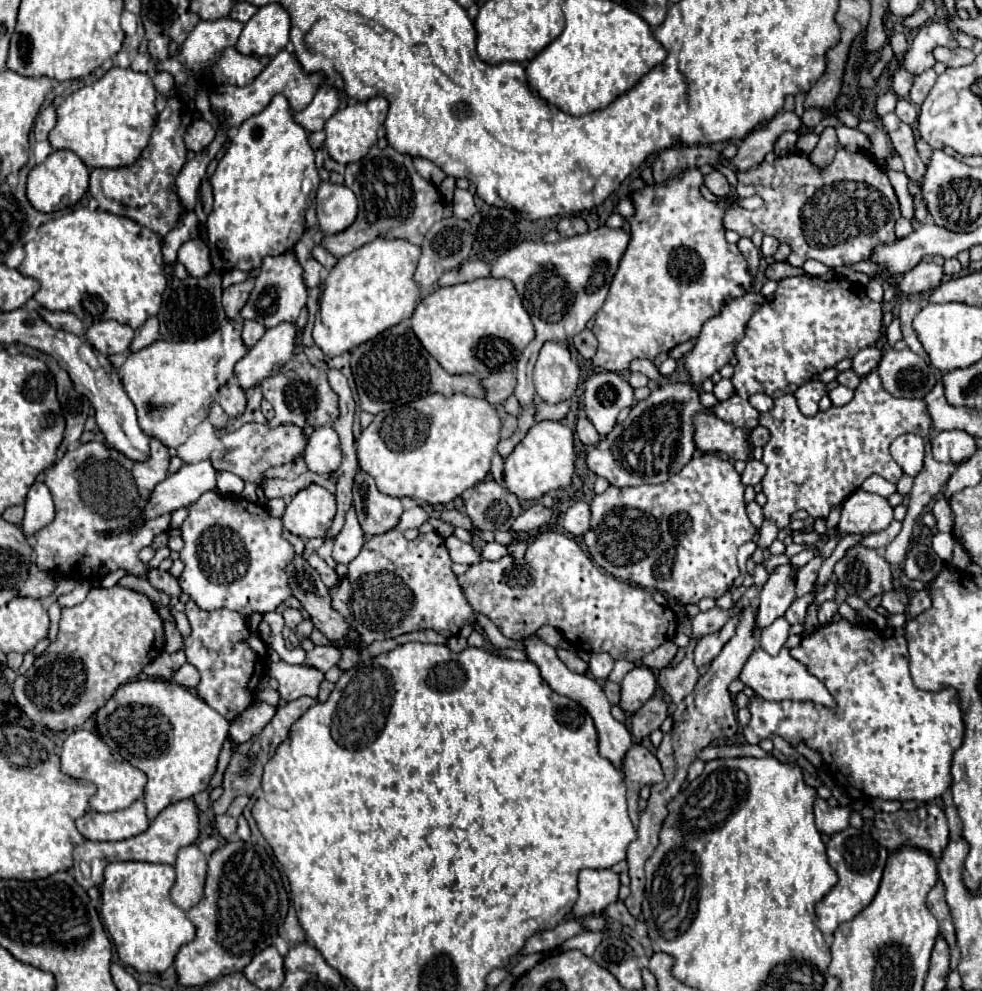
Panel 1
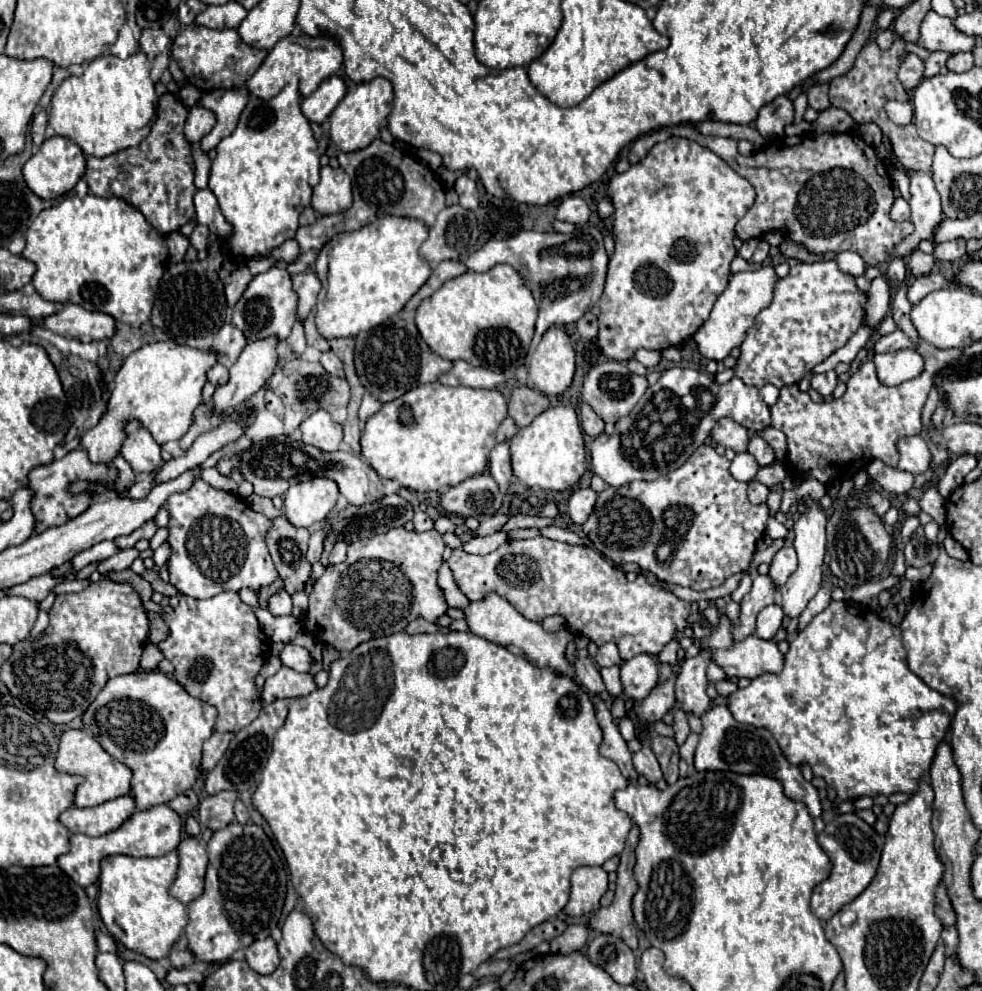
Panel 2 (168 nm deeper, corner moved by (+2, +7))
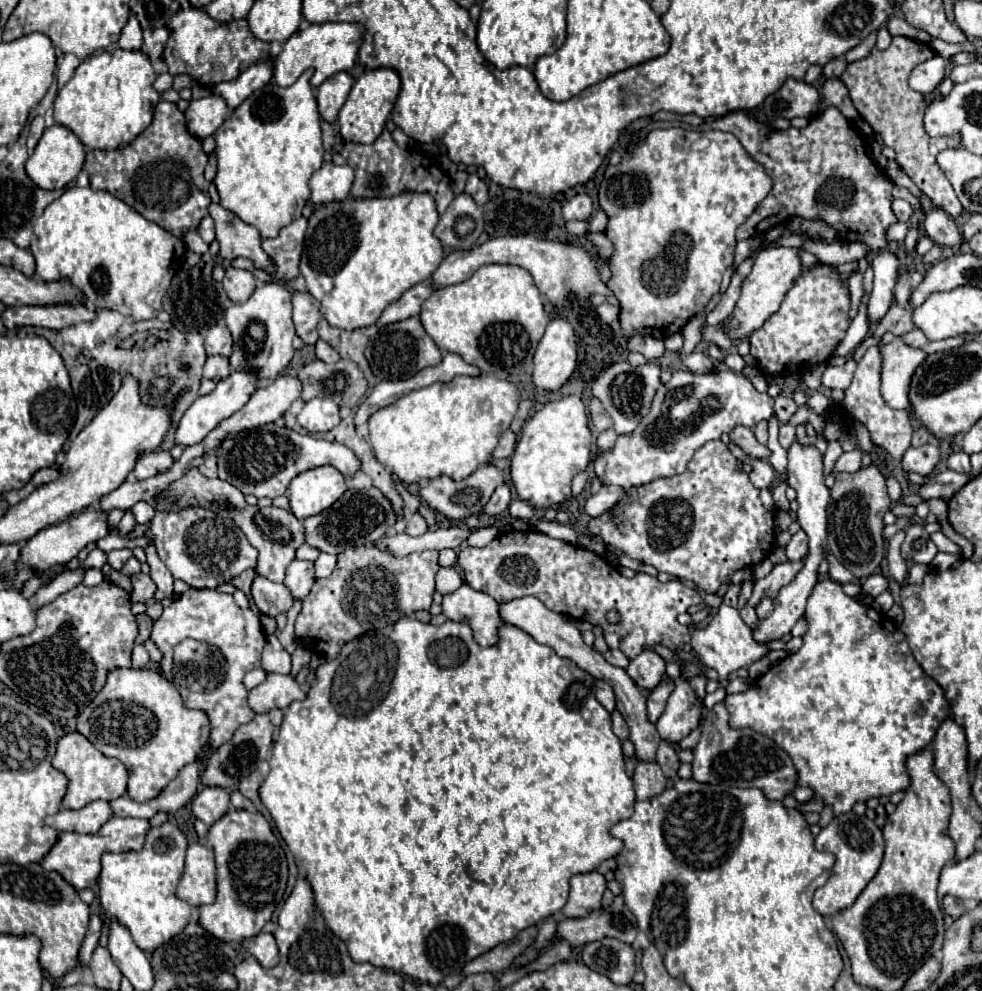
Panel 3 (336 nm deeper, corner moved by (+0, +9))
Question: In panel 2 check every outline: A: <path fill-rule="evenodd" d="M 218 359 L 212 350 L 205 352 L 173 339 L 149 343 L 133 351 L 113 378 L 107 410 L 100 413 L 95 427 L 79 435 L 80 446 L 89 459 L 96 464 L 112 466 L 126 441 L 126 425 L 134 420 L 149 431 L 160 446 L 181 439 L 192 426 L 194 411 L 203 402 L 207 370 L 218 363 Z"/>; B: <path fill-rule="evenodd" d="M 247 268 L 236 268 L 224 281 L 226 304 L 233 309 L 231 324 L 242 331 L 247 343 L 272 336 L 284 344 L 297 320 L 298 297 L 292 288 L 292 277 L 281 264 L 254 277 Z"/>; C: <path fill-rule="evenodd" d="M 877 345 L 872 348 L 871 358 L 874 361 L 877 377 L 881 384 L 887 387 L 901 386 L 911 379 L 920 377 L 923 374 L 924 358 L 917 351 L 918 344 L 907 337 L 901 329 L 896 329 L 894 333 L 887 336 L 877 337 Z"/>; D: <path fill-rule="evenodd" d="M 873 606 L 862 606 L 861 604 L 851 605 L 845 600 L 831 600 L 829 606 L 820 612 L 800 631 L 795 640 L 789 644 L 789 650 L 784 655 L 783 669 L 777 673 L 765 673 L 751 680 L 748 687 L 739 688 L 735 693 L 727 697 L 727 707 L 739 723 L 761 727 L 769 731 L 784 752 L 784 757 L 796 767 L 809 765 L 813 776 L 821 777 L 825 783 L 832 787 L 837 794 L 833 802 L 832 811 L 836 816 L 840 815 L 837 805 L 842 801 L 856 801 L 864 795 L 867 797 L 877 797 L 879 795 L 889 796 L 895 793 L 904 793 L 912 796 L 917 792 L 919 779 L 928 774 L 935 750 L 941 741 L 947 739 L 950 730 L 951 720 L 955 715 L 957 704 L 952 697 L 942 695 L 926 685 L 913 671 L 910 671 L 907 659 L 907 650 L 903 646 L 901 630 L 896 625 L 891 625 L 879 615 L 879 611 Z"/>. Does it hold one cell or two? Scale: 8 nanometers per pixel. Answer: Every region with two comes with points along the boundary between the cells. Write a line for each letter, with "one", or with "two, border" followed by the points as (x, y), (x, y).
A: one
B: two, border (253, 277), (243, 292), (233, 307)
C: two, border (916, 349), (900, 348), (886, 352), (873, 352)
D: one

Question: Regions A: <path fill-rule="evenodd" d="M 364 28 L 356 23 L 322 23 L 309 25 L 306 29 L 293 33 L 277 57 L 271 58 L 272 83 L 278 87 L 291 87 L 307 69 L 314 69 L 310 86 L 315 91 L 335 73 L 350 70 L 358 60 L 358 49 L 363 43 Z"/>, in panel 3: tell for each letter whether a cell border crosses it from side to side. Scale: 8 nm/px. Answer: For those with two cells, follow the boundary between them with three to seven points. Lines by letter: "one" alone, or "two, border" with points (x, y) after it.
A: one

